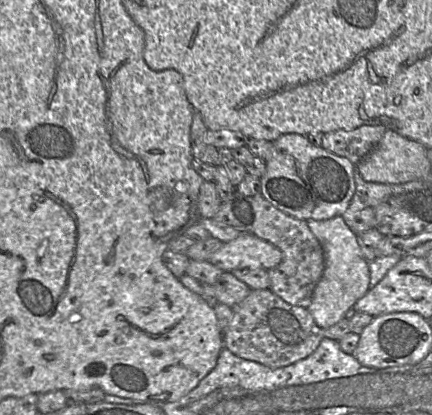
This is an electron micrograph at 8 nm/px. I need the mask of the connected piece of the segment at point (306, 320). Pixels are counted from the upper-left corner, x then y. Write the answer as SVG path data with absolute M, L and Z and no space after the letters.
M270 289L251 290L240 303L232 307L232 311L232 319L223 331L224 347L240 358L260 363L272 369L285 367L308 357L325 337L324 329L315 323L306 308L290 305Z

